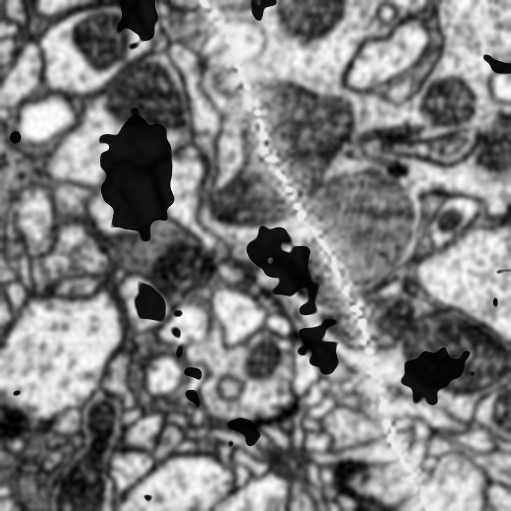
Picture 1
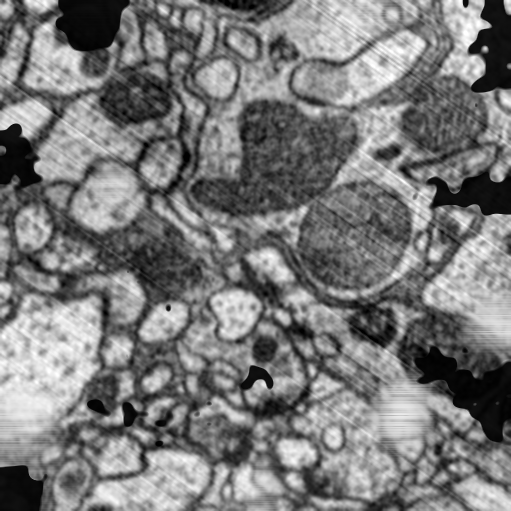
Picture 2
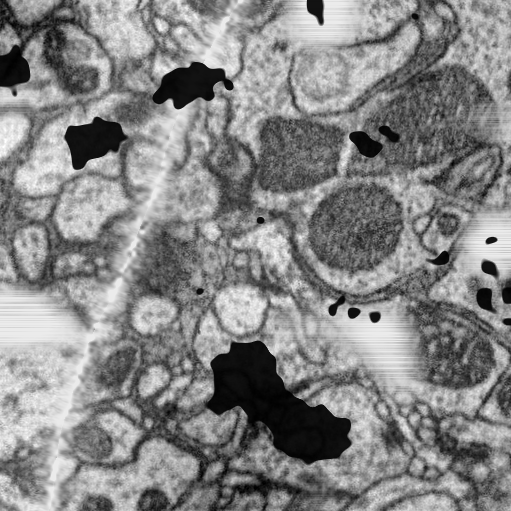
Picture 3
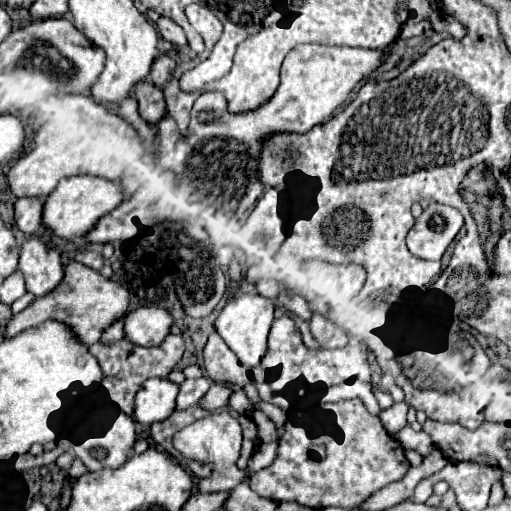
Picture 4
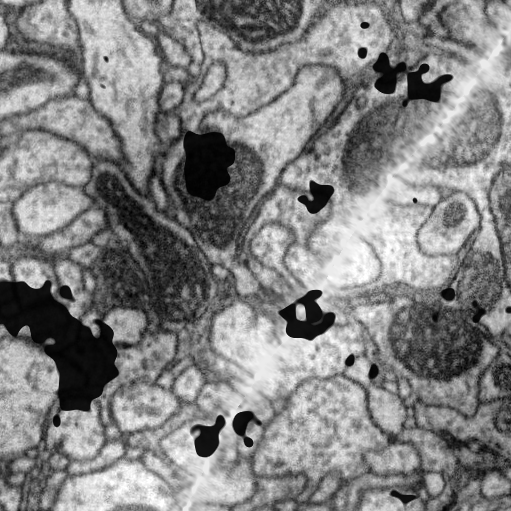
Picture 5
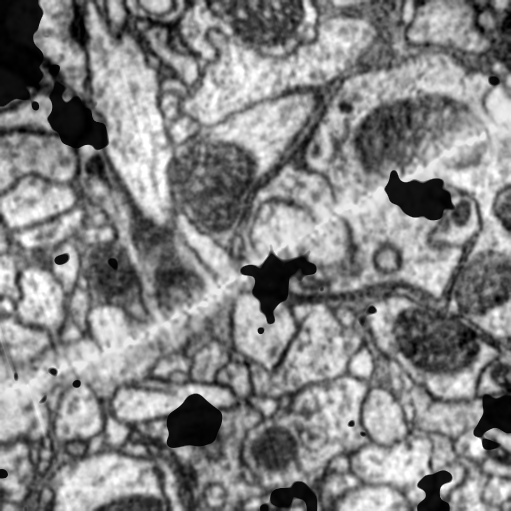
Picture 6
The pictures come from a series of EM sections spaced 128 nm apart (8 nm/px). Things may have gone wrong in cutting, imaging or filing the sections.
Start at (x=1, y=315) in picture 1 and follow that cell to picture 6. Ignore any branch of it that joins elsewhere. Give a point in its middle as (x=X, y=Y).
(x=7, y=267)

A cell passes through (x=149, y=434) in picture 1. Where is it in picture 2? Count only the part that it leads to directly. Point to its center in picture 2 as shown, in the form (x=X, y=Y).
(x=155, y=409)

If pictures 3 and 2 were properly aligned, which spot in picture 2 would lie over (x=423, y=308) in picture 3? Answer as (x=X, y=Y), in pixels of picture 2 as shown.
(x=420, y=316)

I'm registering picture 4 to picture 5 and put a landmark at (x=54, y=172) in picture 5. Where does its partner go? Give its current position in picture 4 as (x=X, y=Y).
(x=68, y=168)

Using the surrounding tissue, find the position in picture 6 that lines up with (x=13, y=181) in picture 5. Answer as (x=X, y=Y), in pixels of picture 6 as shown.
(x=12, y=176)

